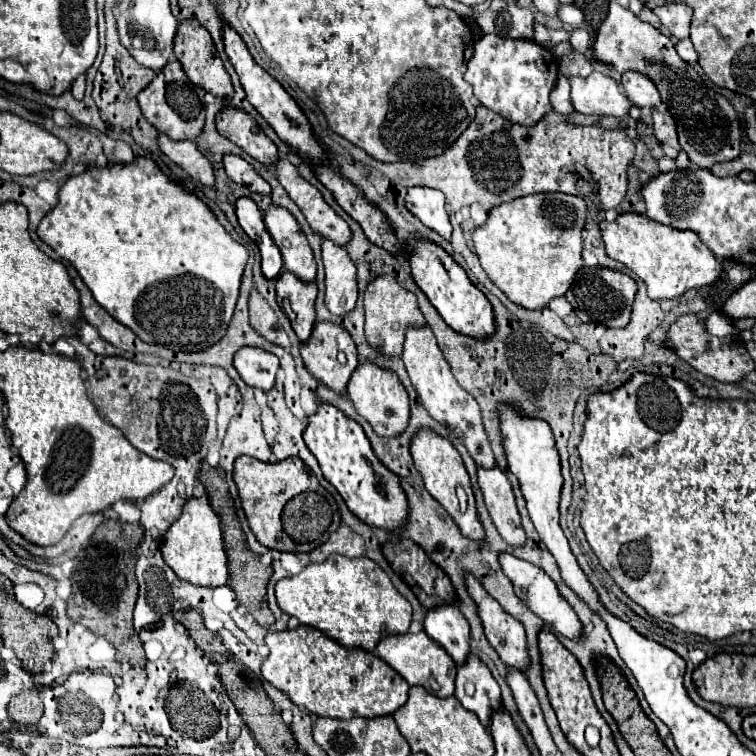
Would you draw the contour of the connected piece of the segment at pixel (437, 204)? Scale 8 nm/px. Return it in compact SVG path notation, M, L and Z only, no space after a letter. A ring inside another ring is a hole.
M408 188L406 208L428 228L438 232L442 238L450 240L452 224L444 208L444 194L432 188Z

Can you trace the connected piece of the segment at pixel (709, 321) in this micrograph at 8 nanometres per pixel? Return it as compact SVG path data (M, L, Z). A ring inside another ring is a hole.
M712 312L708 318L706 318L706 332L710 332L712 336L734 336L736 334L736 328L730 324L728 318L724 318L722 314L716 314Z

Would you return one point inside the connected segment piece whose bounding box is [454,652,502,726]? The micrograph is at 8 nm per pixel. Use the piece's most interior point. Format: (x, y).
(476, 689)

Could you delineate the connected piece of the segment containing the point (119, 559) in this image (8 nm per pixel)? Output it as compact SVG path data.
M104 520L90 538L86 550L74 558L74 572L70 576L72 596L68 598L68 616L84 624L92 634L106 638L116 648L118 662L140 666L146 662L142 642L132 628L132 610L136 604L136 578L134 556L136 546L144 538L140 524L124 524L120 520Z

